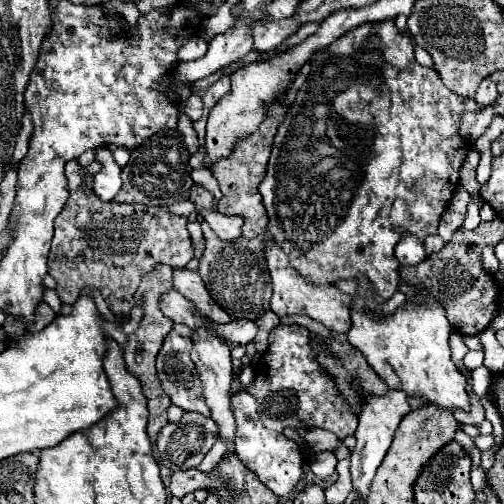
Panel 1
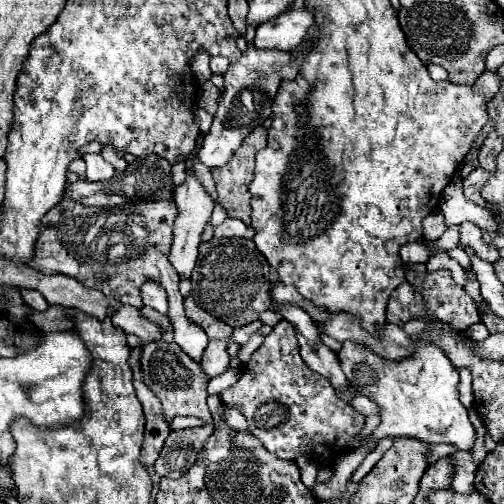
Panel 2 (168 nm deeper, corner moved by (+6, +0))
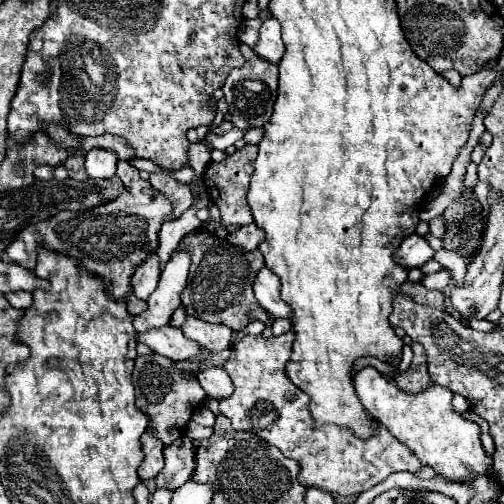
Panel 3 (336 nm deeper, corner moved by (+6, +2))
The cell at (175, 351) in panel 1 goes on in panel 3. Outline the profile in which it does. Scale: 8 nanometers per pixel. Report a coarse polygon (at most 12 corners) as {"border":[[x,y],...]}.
{"border":[[160,354],[138,356],[136,408],[164,446],[206,398]]}

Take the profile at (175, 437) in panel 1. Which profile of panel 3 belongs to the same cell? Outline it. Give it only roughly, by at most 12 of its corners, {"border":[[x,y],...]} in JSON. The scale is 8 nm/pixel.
{"border":[[192,440],[164,448],[158,488],[176,490],[192,478]]}

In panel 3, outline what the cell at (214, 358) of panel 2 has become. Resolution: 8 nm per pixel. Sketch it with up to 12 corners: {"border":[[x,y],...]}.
{"border":[[224,368],[196,374],[208,398],[232,396],[232,380]]}

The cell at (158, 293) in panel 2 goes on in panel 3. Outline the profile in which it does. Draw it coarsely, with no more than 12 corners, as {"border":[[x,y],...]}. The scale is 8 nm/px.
{"border":[[158,254],[148,256],[134,276],[138,298],[148,300],[156,290],[160,268]]}

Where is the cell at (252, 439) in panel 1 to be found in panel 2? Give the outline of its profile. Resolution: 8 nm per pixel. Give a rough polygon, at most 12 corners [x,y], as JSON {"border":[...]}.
{"border":[[224,406],[226,426],[234,432],[250,432],[238,408]]}

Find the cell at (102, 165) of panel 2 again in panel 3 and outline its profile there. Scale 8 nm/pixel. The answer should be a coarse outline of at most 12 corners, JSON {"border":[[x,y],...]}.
{"border":[[92,148],[86,154],[90,178],[112,178],[118,156]]}

